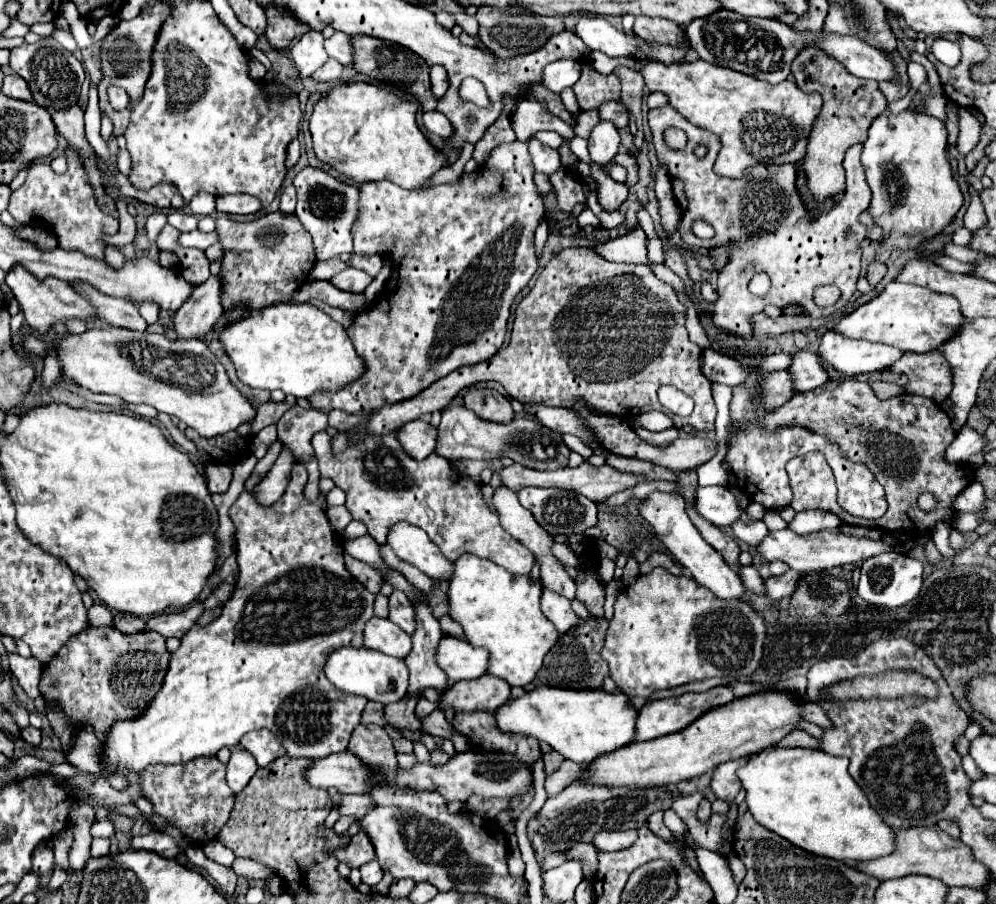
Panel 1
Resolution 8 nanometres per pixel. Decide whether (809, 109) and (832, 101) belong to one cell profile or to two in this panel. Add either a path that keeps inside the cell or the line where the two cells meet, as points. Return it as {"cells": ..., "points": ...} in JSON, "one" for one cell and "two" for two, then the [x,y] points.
{"cells":"two","points":[[797,85],[800,91],[803,91],[806,95],[816,93],[821,95],[822,98],[822,108],[809,137]]}

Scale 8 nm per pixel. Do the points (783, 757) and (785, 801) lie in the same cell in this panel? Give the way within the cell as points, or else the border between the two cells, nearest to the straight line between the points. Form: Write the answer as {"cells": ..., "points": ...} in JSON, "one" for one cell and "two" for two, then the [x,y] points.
{"cells":"one","points":[[781,799]]}

